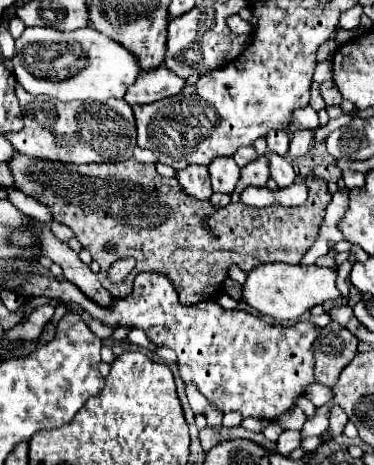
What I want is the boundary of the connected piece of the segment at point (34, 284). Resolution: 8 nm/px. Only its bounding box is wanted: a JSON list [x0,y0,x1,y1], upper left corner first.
[17,272,319,420]

